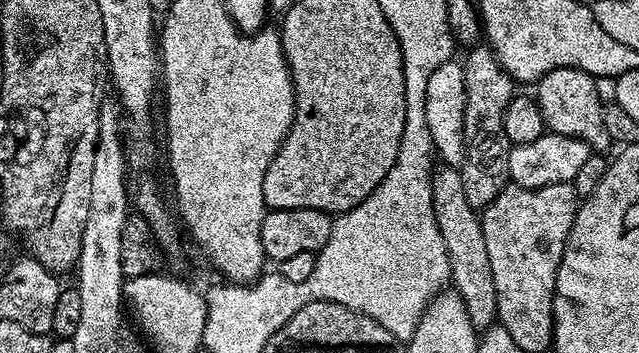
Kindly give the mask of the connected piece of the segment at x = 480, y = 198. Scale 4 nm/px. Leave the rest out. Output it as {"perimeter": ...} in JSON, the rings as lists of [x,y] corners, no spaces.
{"perimeter":[[[477,45],[465,55],[468,56],[463,56],[462,59],[466,83],[466,117],[462,117],[464,156],[458,170],[462,177],[462,190],[466,192],[466,201],[470,201],[474,208],[483,209],[510,183],[508,158],[513,144],[506,137],[504,114],[506,105],[510,105],[514,94],[514,81],[504,72],[491,47]]]}

